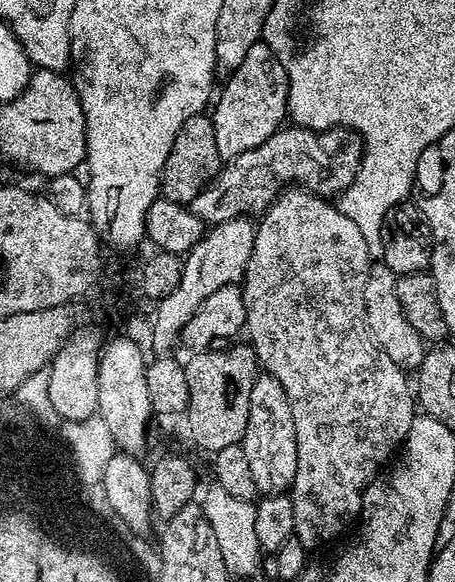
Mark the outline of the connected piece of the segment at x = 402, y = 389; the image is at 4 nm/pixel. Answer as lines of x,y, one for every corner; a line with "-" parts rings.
298,185
280,191
270,207
262,212
260,219
263,220
258,220
255,228
253,253
249,257
249,265
244,269
241,280
243,300
247,306
245,335
248,335
246,338
249,340
249,346
255,350
258,366
266,374
281,381
281,389
285,389
285,393
289,397
289,405
293,409
293,425
297,433
297,477
289,488
289,494
293,501
294,538
299,539
303,547
314,549
314,547
321,546
322,543
329,542
330,539
337,538
351,522
352,526
360,518
365,489
380,474
379,466
394,451
396,454
402,448
405,437
409,433
409,425
413,425
417,414
417,399
413,394
412,384
411,387
407,384
408,376
403,368
397,366
393,361
389,361
389,357
385,357
385,353
379,350
379,346
371,338
367,328
365,277
371,268
373,256
365,245
365,237
361,237
361,229
357,229
357,225
353,225
353,221
349,221
349,217
345,217
345,213
341,213
334,202

